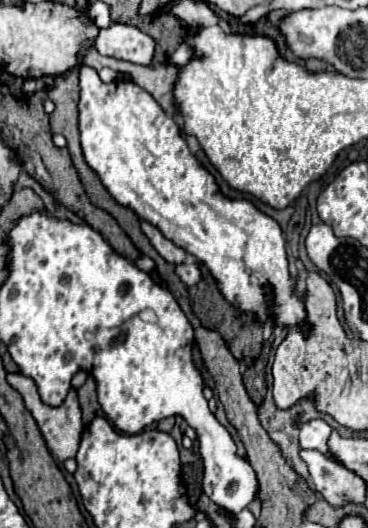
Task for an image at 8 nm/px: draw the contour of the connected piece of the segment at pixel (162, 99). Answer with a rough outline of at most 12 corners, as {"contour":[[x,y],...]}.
{"contour":[[97,50],[85,58],[95,70],[107,66],[145,88],[169,116],[177,116],[171,96],[173,64],[137,66],[105,58]]}

